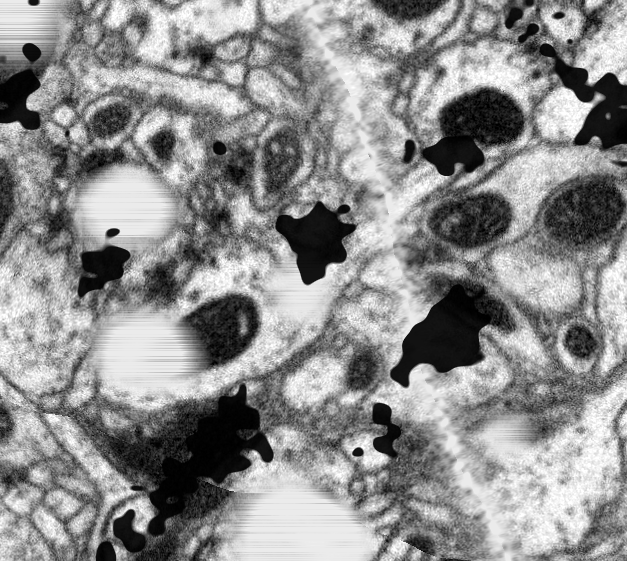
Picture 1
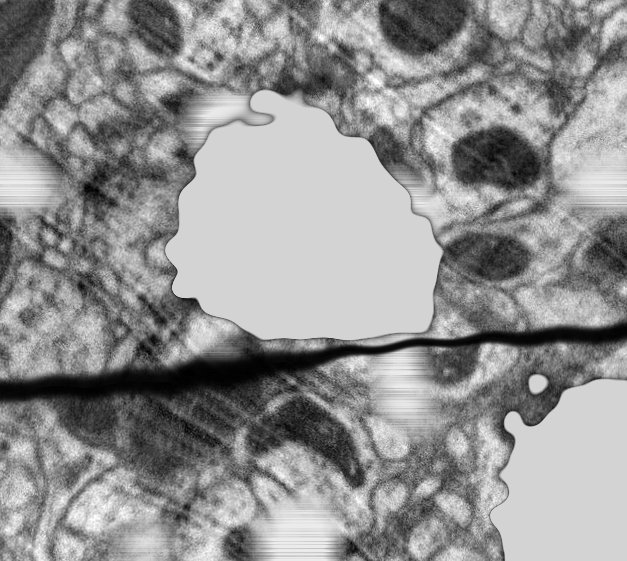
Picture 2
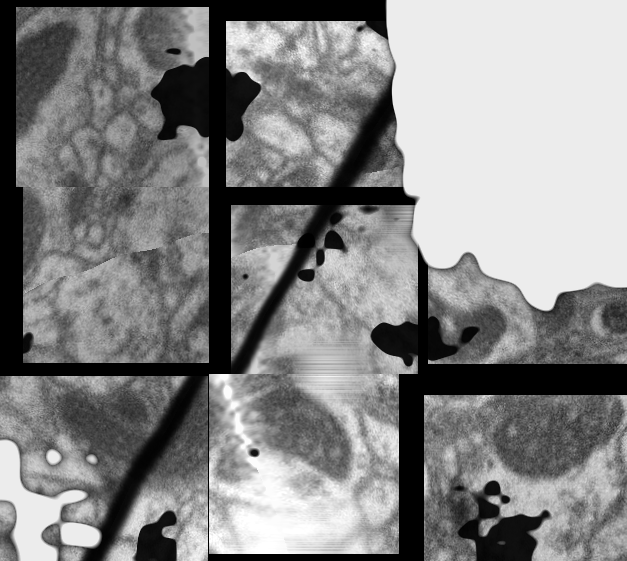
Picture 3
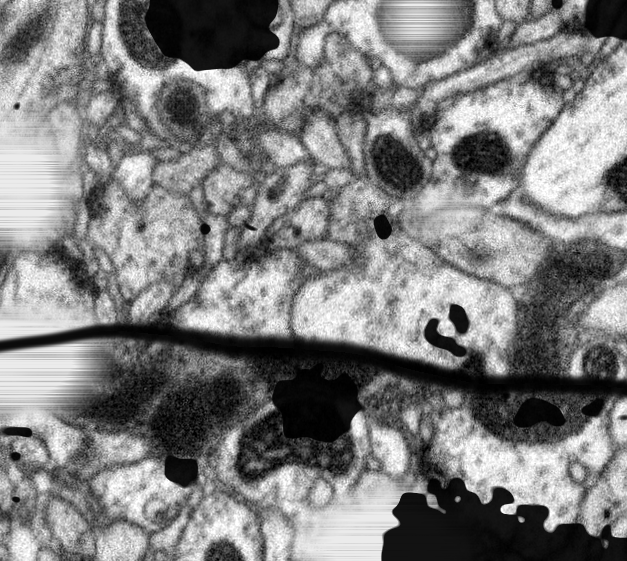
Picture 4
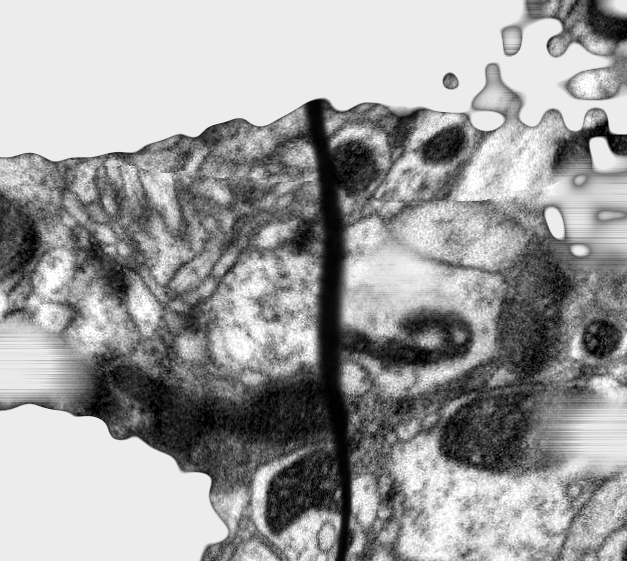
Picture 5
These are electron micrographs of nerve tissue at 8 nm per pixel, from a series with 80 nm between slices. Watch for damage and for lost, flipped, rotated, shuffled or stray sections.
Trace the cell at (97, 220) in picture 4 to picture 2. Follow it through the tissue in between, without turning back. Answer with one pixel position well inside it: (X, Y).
(131, 212)

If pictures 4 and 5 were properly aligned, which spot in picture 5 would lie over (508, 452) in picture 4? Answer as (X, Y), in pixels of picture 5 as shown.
(493, 479)

